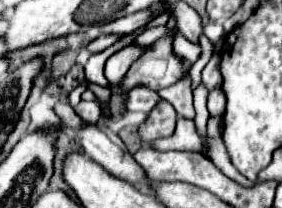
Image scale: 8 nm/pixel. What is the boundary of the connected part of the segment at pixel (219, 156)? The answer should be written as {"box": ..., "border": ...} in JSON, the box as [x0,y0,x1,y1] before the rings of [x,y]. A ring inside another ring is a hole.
{"box":[207,138,255,186],"border":[[[207,138],[207,146],[209,146],[209,158],[211,158],[211,162],[213,162],[227,178],[235,180],[235,182],[241,184],[241,186],[255,186],[255,182],[243,178],[243,176],[231,166],[231,160],[229,160],[229,156],[227,156],[227,152],[225,152],[225,144],[221,142],[221,138]]]}

